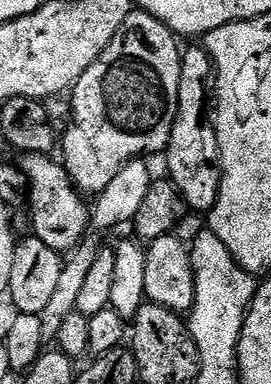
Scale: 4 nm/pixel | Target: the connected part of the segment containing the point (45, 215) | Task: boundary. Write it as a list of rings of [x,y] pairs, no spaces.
[[[23,154],[21,169],[27,178],[29,211],[34,237],[41,239],[49,248],[58,252],[70,252],[89,233],[92,211],[83,203],[84,195],[71,182],[62,161],[46,154]]]

